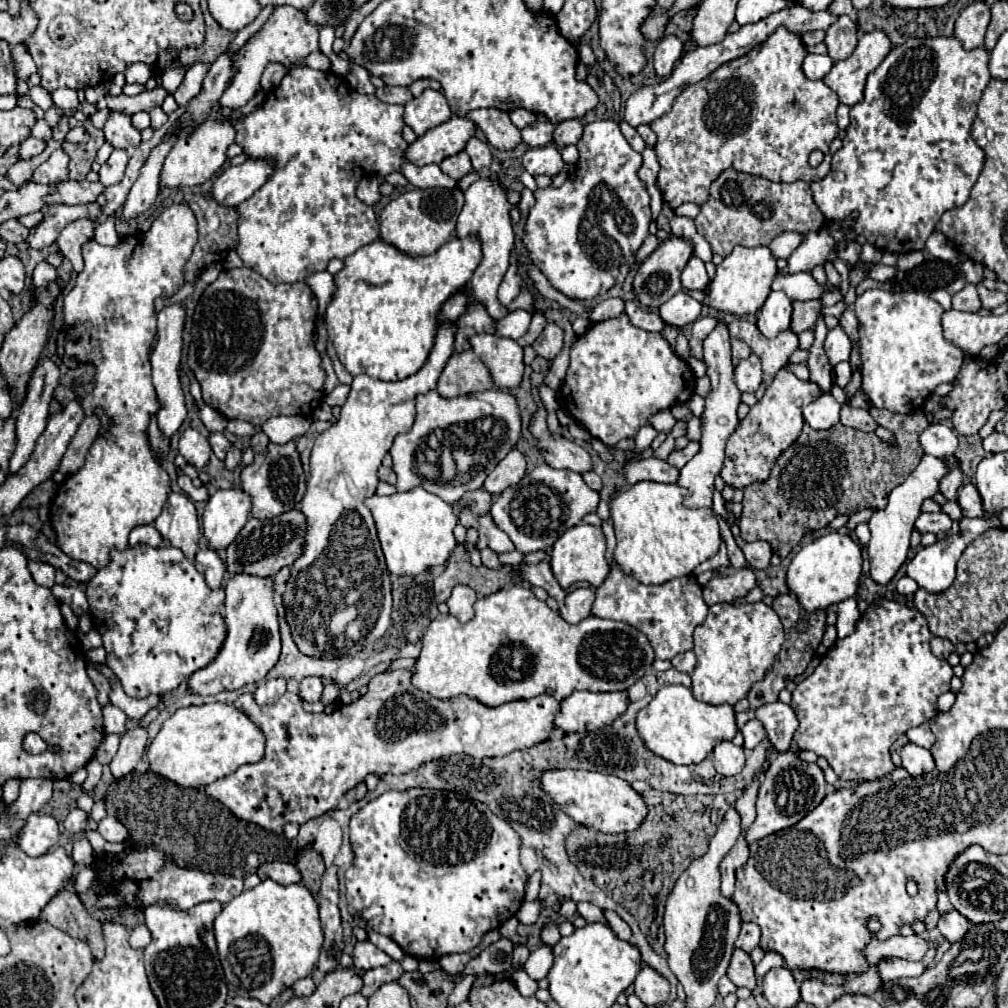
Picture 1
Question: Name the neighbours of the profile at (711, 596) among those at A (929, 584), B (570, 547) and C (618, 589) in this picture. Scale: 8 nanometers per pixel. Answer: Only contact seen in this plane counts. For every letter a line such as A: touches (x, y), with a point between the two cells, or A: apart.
A: apart
B: apart
C: touches (703, 597)

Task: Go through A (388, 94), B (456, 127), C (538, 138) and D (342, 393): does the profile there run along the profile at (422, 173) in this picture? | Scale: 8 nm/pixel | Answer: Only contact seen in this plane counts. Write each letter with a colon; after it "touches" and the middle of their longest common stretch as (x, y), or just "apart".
A: apart
B: touches (422, 165)
C: apart
D: apart

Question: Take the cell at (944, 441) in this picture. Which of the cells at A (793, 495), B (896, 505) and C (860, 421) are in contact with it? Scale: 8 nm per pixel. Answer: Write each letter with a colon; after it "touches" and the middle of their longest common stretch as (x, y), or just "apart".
A: touches (919, 438)
B: touches (935, 455)
C: apart

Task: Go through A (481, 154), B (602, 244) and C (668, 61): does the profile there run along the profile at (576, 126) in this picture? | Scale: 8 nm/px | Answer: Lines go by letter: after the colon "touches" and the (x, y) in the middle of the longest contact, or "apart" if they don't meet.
A: apart
B: touches (581, 135)
C: apart

